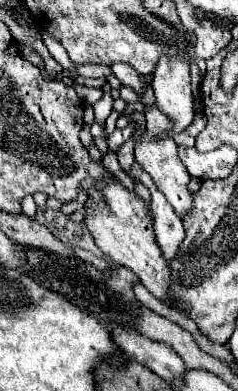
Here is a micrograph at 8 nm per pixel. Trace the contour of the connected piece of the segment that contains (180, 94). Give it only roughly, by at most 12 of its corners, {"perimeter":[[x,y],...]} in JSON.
{"perimeter":[[161,57],[153,71],[169,135],[193,123],[189,57]]}

